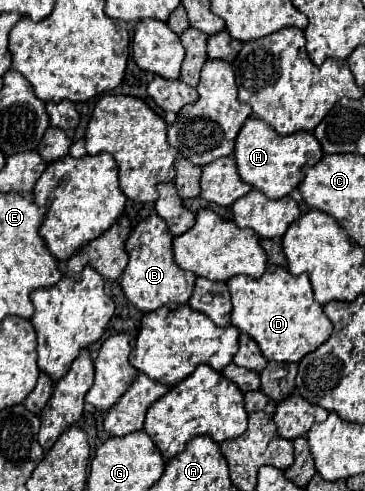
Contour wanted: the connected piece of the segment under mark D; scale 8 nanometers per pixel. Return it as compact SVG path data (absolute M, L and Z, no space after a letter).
M269 264L261 278L233 276L227 280L227 286L233 298L233 326L249 334L259 344L261 354L267 360L299 362L305 354L319 348L333 330L321 304L313 298L307 274L293 276L287 268Z

